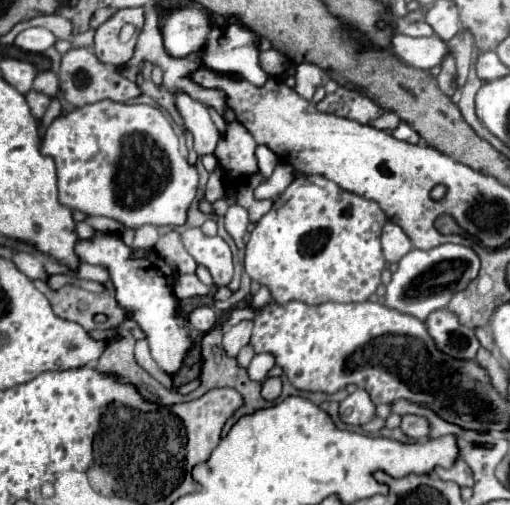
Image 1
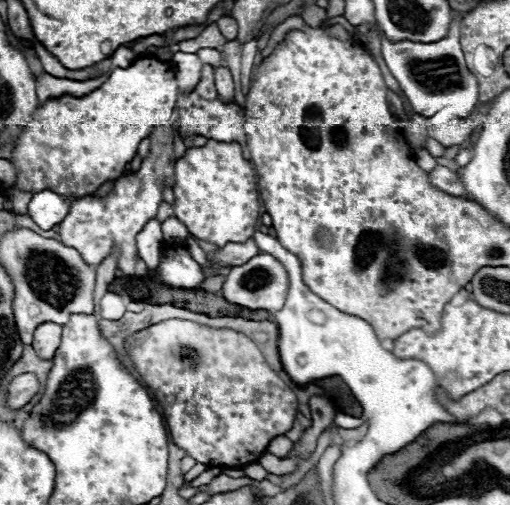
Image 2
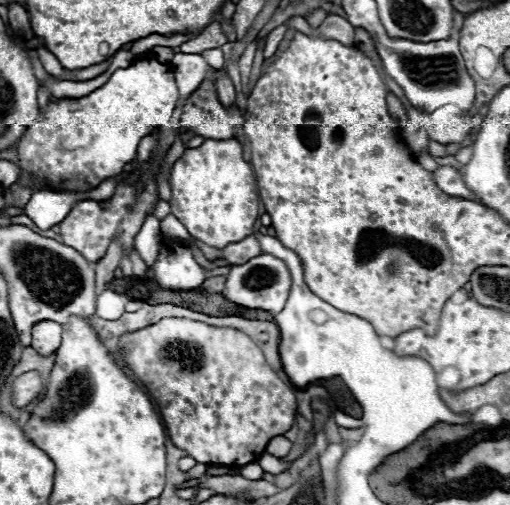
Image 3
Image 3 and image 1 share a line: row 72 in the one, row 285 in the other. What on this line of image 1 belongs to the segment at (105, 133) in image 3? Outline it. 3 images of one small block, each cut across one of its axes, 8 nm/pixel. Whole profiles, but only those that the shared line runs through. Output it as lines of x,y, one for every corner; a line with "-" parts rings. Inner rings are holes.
94,230
94,236
88,240
78,240
74,252
80,262
102,266
108,270
116,290
114,298
118,306
126,314
130,314
130,320
134,320
146,334
152,358
166,374
174,376
180,370
184,358
194,346
192,332
206,334
218,324
218,316
210,306
198,306
188,316
180,316
180,300
174,294
174,272
156,252
134,258
134,248
126,246
118,234
106,234
100,230

